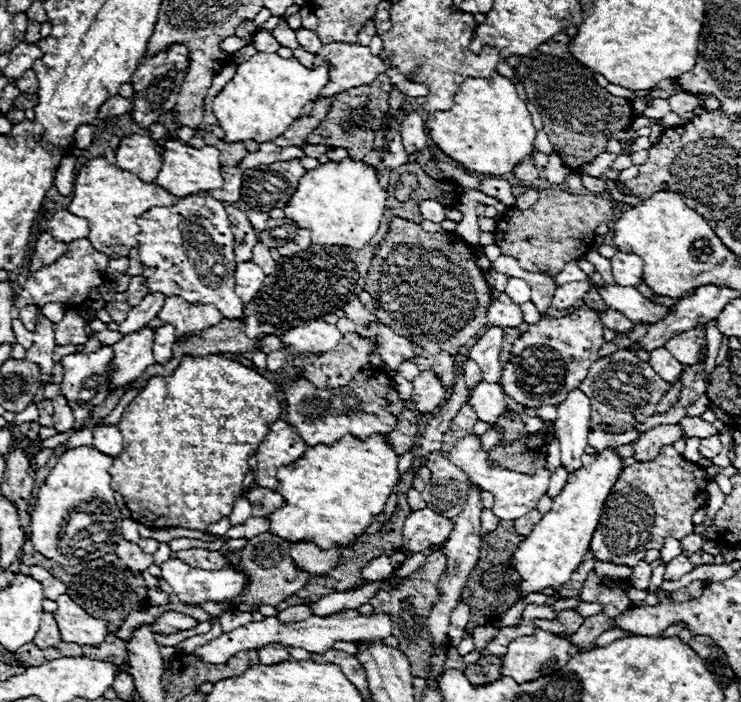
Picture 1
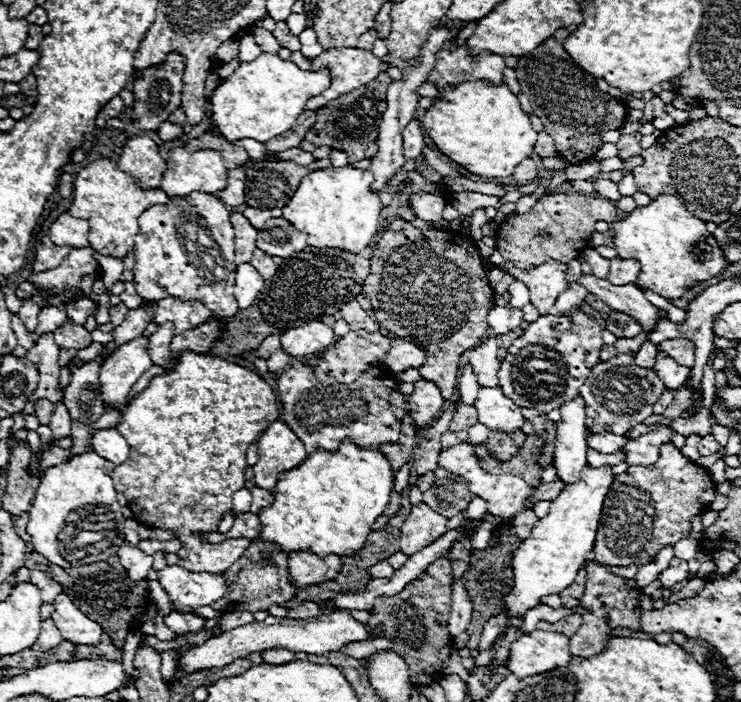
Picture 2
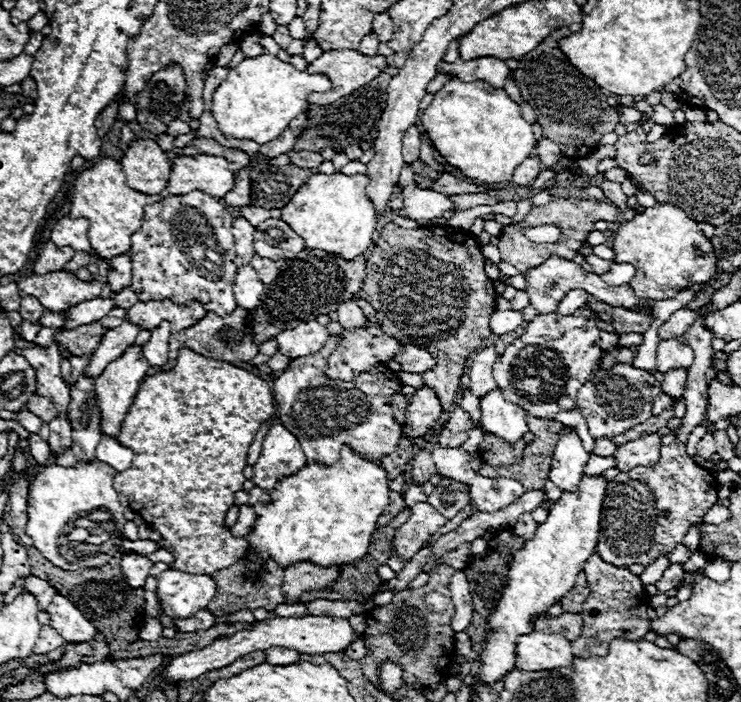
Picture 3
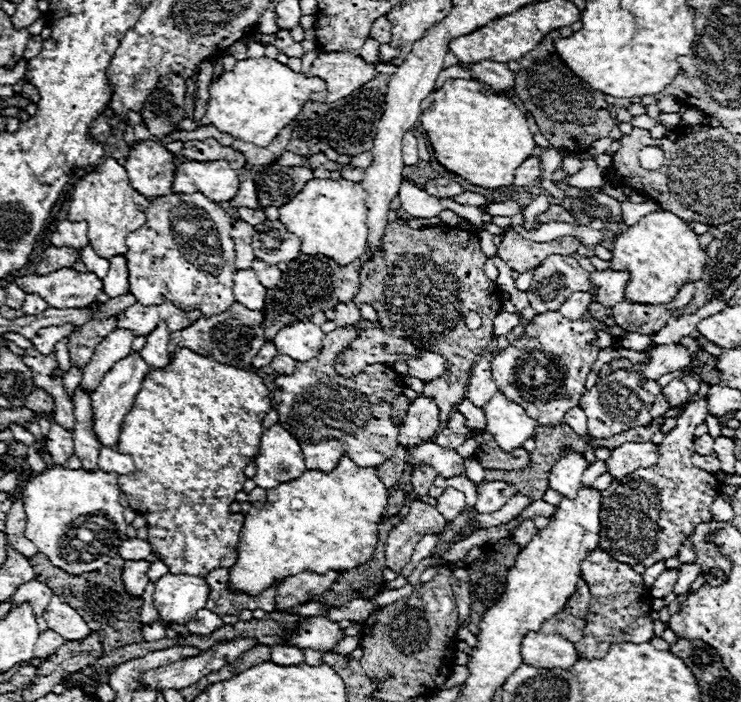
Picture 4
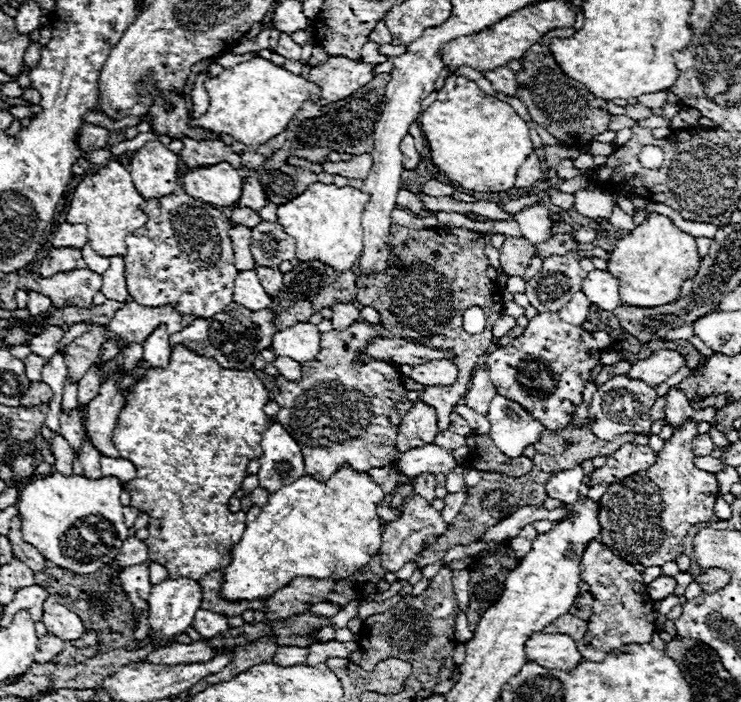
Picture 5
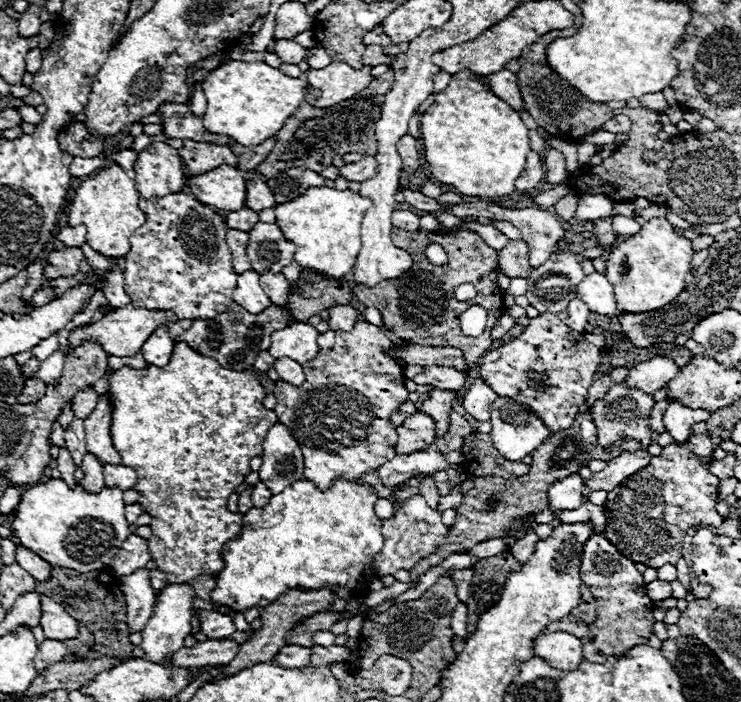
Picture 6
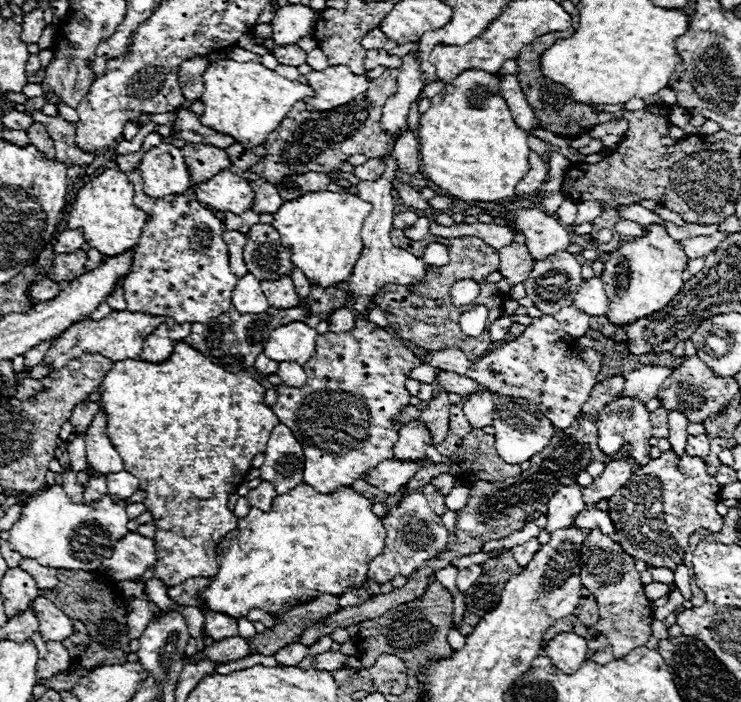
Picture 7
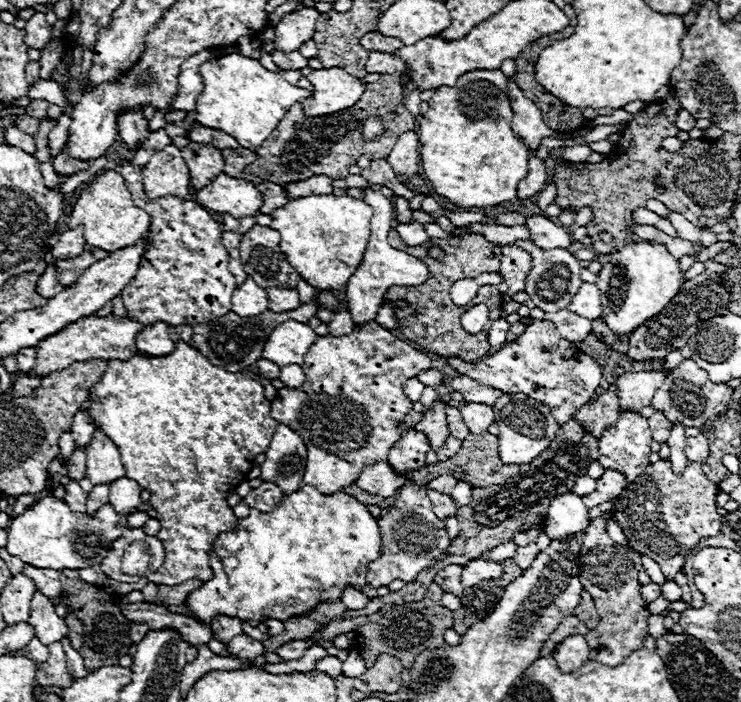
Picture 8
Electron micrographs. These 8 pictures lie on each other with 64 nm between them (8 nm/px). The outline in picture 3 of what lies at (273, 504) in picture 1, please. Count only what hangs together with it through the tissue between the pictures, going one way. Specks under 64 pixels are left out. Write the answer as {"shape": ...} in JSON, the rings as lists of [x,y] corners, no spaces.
{"shape":[[[252,488],[252,490],[248,490],[248,494],[250,494],[250,506],[270,504],[270,494],[262,488]]]}

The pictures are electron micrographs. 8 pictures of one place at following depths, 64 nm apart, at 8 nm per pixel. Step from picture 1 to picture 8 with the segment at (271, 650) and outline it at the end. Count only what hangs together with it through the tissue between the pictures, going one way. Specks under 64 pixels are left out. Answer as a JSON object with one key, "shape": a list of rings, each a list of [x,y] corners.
{"shape":[[[292,640],[292,642],[284,644],[284,646],[280,646],[280,648],[276,650],[276,654],[278,654],[284,662],[288,662],[288,660],[298,660],[298,658],[302,658],[306,650],[308,650],[308,642],[304,642],[304,640]]]}

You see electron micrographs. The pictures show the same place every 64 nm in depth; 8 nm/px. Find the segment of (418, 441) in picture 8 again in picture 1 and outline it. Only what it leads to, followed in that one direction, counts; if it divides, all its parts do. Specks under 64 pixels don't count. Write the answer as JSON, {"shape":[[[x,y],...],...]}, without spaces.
{"shape":[[[422,370],[414,380],[414,394],[412,402],[416,404],[416,410],[422,414],[434,412],[444,400],[446,400],[446,390],[442,388],[442,380],[434,376],[430,370]]]}

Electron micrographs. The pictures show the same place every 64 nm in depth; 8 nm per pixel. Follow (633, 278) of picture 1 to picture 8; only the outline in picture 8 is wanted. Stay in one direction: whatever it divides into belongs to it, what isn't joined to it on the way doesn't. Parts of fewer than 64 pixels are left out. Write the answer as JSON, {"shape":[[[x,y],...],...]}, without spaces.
{"shape":[[[582,282],[582,288],[570,302],[570,312],[578,312],[578,316],[586,316],[590,320],[602,316],[602,302],[600,302],[600,290],[592,282]]]}

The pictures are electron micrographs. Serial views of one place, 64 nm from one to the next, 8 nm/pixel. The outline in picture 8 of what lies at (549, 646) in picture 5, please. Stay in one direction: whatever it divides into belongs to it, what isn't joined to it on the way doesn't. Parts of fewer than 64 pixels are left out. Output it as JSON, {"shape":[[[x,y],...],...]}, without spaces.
{"shape":[[[580,634],[564,638],[562,644],[558,644],[552,654],[562,672],[576,672],[582,664],[588,662],[588,656],[590,656],[590,646],[586,638]]]}

